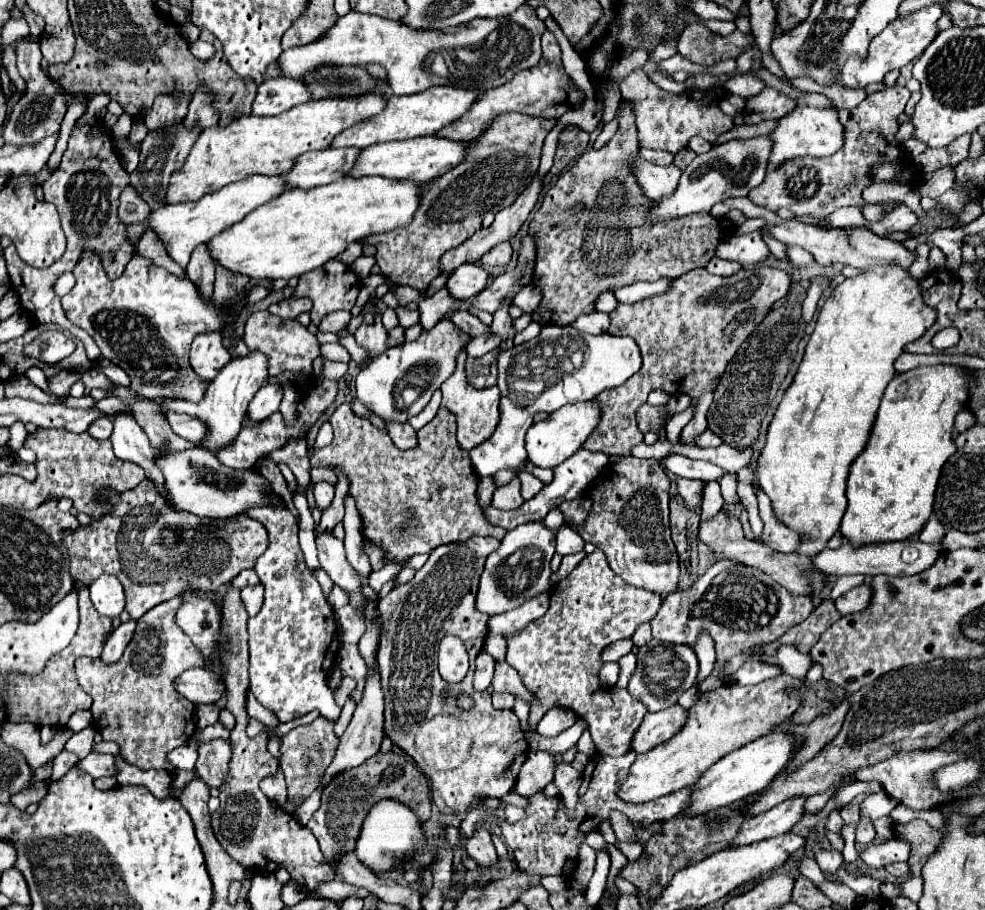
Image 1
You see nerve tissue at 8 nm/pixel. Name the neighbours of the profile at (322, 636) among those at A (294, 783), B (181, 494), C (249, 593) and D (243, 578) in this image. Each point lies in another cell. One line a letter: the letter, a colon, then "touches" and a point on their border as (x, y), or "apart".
A: touches (326, 716)
B: touches (259, 505)
C: touches (262, 600)
D: touches (257, 575)

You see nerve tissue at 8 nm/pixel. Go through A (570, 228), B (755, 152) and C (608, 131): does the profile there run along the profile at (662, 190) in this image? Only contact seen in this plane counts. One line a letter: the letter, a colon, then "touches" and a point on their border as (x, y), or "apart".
A: touches (638, 181)
B: touches (672, 193)
C: apart

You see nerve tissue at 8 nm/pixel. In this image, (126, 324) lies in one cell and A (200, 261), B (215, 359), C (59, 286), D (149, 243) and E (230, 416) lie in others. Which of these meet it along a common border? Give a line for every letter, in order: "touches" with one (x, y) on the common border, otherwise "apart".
A: touches (198, 287)
B: touches (189, 358)
C: touches (73, 286)
D: touches (159, 266)
E: touches (189, 400)

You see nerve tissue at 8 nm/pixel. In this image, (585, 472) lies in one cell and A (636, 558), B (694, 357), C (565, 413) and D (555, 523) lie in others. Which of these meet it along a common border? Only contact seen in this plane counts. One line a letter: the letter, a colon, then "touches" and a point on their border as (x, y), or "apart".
A: touches (595, 478)
B: touches (596, 450)
C: touches (568, 457)
D: touches (549, 511)

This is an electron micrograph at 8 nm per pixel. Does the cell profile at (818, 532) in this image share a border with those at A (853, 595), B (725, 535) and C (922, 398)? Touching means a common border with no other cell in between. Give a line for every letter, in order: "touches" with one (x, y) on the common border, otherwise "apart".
A: apart
B: touches (803, 554)
C: touches (861, 451)

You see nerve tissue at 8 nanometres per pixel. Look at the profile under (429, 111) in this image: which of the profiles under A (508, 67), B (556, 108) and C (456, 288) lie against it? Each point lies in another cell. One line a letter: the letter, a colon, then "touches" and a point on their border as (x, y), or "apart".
A: touches (437, 85)
B: touches (463, 114)
C: apart

